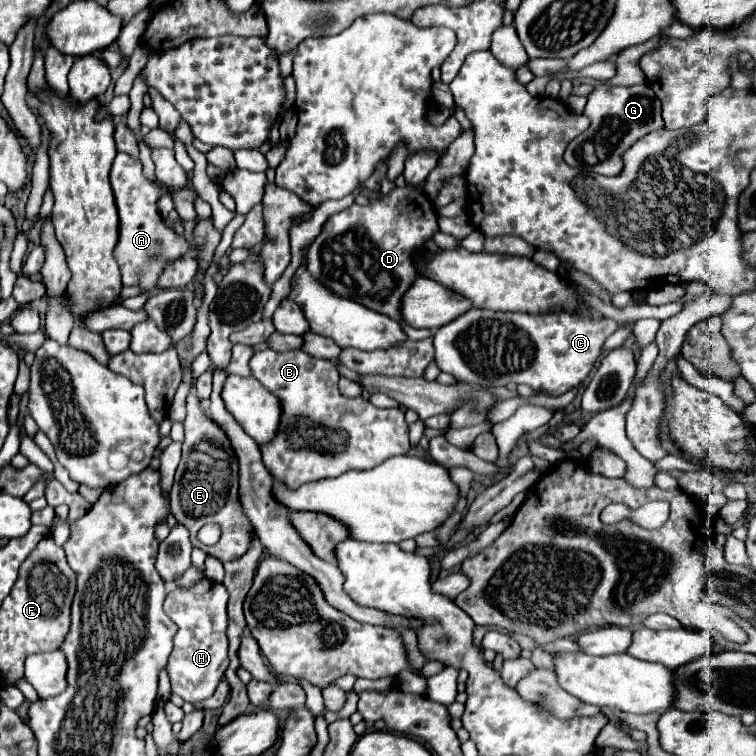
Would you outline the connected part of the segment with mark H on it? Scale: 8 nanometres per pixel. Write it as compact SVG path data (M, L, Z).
M202 580L186 590L170 590L164 602L166 614L178 624L174 636L174 650L168 660L168 674L172 682L172 694L178 694L186 702L202 702L210 698L224 678L228 668L228 614L226 614L228 592L224 584Z

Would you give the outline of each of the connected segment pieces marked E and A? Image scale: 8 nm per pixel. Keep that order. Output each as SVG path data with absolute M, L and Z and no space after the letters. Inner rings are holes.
M192 390L186 400L186 420L184 420L184 444L182 444L182 460L176 470L176 480L170 492L170 510L178 522L188 526L190 540L194 546L220 558L222 562L230 562L248 552L252 542L252 524L244 516L240 498L238 498L238 458L228 442L228 436L216 422L212 422L208 410L200 408L200 400ZM214 522L220 526L222 536L216 546L204 546L196 534L198 530Z
M118 152L112 164L110 182L116 198L118 218L120 218L120 234L118 244L114 248L114 258L122 272L122 286L142 286L142 292L156 292L156 282L168 262L174 262L190 252L190 242L184 236L178 236L172 228L168 228L156 210L156 202L160 200L160 190L144 178L142 164L138 158L132 158L124 152Z

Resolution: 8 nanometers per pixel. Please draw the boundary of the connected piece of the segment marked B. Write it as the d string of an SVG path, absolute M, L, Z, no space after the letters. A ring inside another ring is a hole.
M270 348L256 352L250 362L252 376L272 394L280 398L282 404L282 418L276 430L276 436L270 444L260 446L262 462L266 470L272 474L276 482L288 484L290 490L300 488L306 482L322 480L322 478L336 478L348 470L368 470L390 456L406 454L410 450L408 440L408 424L404 420L402 408L376 408L362 396L358 398L344 398L338 390L338 366L334 362L312 358L304 350L290 350L290 352L274 352Z

